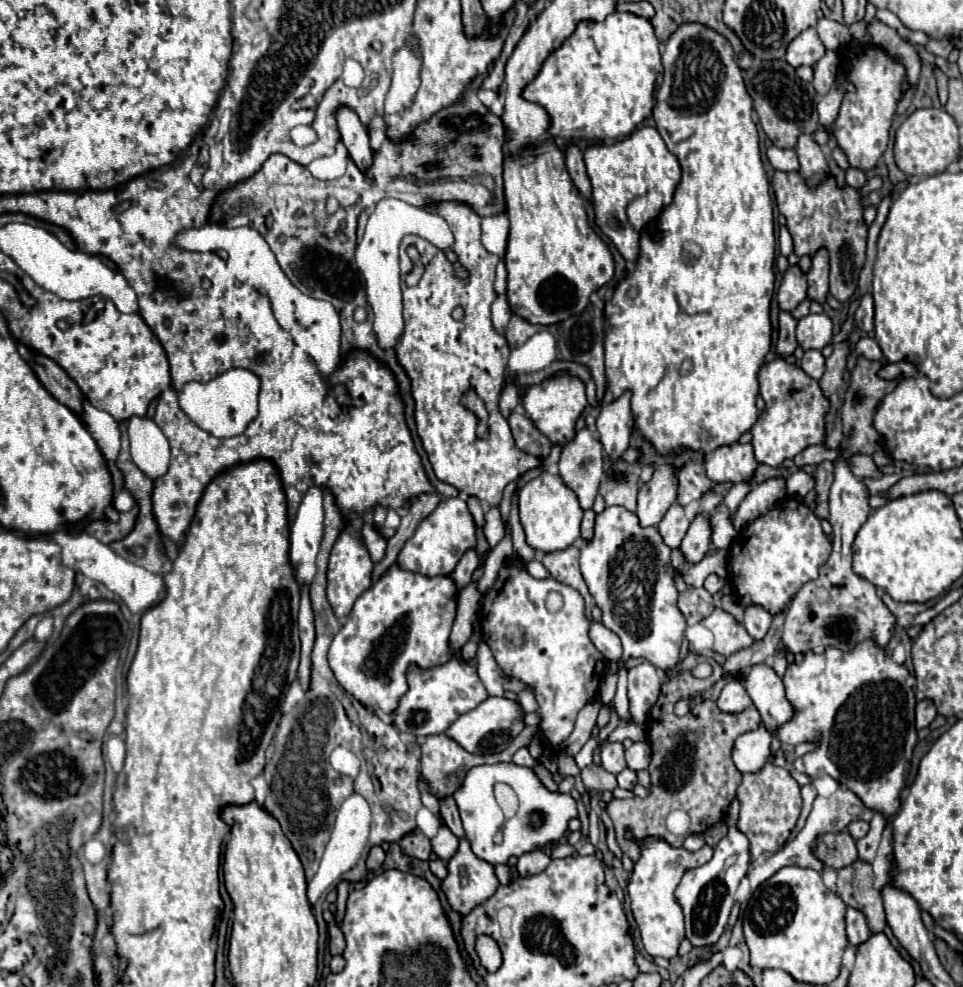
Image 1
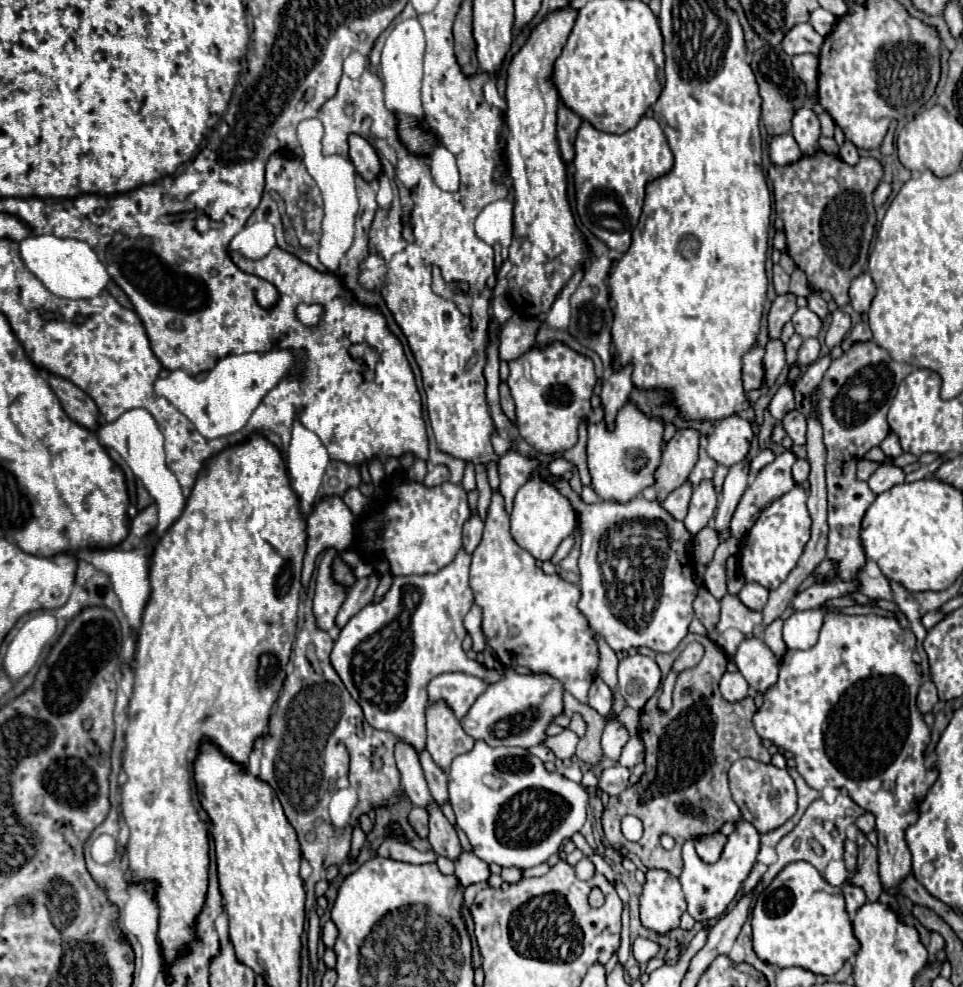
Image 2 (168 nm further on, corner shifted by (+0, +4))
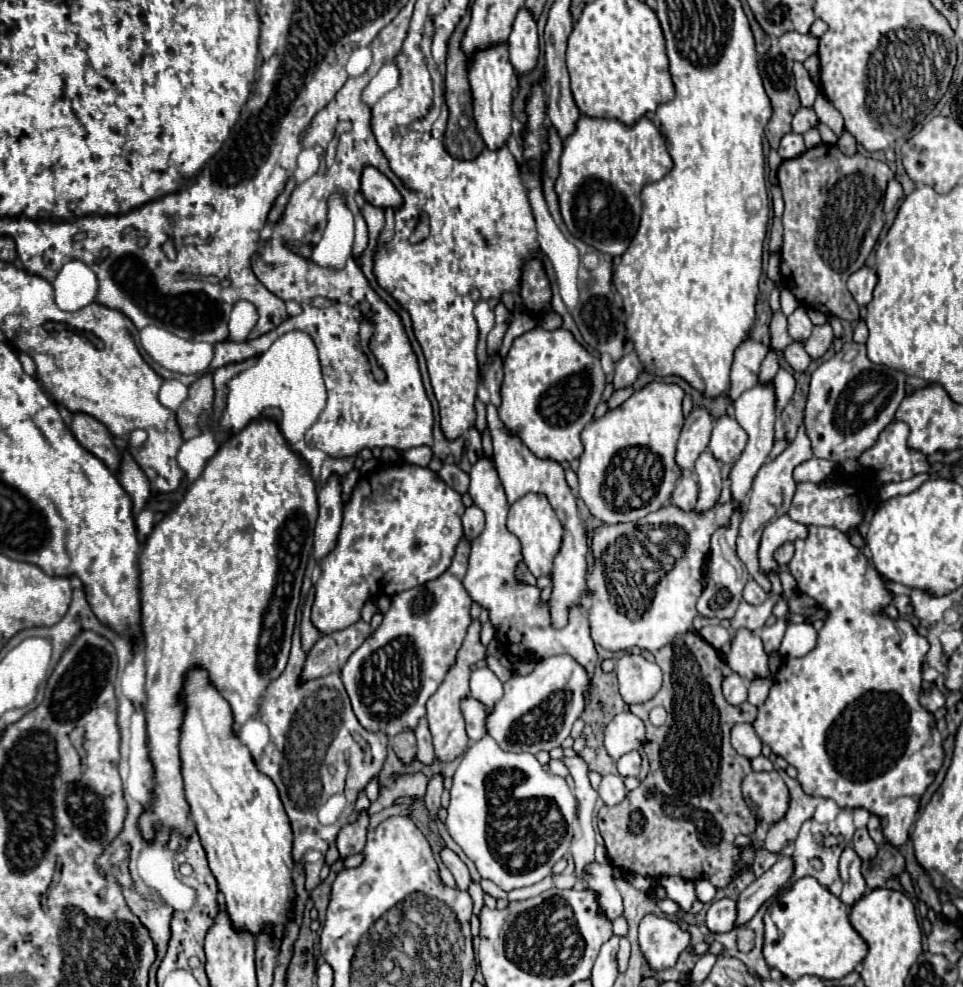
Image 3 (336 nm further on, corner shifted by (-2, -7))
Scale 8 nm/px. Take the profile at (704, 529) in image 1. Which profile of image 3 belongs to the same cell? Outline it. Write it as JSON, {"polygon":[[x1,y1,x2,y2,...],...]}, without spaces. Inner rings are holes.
{"polygon":[[704,451,696,459,694,471,698,475,698,485,700,485,700,497,696,503,696,511,706,511,720,497,720,489,722,489,720,467,718,467,718,461,714,459,714,455,710,451]]}

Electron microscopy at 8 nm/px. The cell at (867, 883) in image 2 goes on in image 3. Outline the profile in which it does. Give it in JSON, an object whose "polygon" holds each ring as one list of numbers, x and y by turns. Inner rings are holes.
{"polygon":[[866,827,856,829,856,833,854,833,852,839,852,847,854,847,854,851,858,851,860,859,874,859,876,851,878,851,878,847,872,841,872,837,868,835,868,829]]}

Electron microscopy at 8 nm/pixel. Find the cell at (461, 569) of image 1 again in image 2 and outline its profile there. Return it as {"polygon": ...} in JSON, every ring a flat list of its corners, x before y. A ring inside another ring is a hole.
{"polygon":[[478,514,466,522,466,526,464,526,464,550,468,554,472,554,478,548,480,540,482,540,482,528,484,528,484,522,478,518]]}

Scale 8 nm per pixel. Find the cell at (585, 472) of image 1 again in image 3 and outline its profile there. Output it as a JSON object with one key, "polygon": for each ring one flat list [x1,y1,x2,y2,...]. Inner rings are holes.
{"polygon":[[624,387,624,389,618,389,614,391,614,395,608,399,608,407,618,407,618,403,624,403,630,395,632,395,632,387]]}

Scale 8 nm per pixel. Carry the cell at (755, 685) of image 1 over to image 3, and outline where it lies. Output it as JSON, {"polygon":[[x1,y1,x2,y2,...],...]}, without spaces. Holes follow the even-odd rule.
{"polygon":[[748,629,736,631,726,663,734,673,750,681,768,675,768,653,764,651,760,637]]}

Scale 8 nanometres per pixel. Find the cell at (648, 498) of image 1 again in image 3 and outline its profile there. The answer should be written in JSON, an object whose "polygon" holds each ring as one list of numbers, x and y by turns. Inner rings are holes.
{"polygon":[[694,407,690,411,682,427,678,451,676,451,676,463,680,465,682,471,692,469,698,455,706,451,712,427,714,427,714,419,706,407]]}

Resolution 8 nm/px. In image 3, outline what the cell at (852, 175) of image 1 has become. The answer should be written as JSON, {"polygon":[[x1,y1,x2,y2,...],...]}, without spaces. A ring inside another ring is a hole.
{"polygon":[[844,129,842,131,842,135,838,137,838,149,844,153,844,155,854,155,856,153,856,139]]}

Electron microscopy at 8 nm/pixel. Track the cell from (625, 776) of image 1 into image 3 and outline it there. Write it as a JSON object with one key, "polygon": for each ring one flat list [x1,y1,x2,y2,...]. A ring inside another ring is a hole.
{"polygon":[[604,775,598,787,598,795,606,805,618,805,626,797,624,779,620,775]]}

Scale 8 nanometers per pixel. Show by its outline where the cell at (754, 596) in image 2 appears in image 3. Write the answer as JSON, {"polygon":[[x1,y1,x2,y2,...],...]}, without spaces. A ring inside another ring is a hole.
{"polygon":[[748,581,746,587,744,587,744,601,748,601,750,605,758,605,758,603,764,603,766,601,766,593,762,591,762,587,756,583,756,581]]}

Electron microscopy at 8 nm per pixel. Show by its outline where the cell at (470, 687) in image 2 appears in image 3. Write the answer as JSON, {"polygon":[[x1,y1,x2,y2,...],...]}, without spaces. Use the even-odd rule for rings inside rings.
{"polygon":[[468,697,462,699,462,715,466,719,466,733,472,741,478,741,486,735,486,715,482,703]]}

